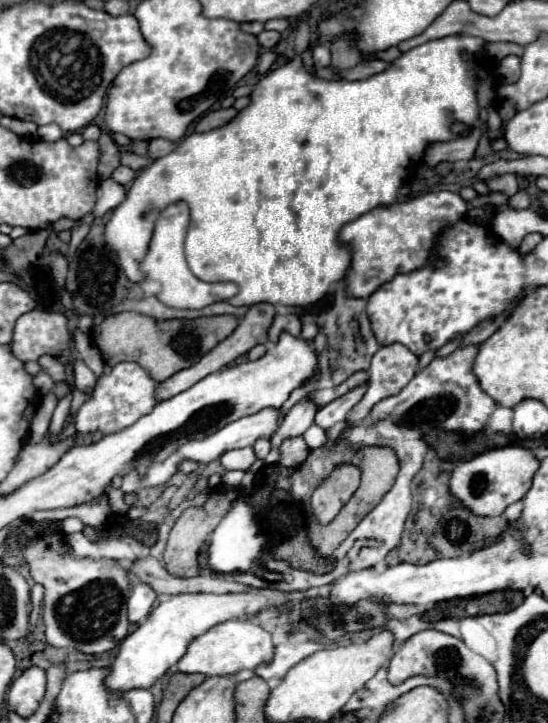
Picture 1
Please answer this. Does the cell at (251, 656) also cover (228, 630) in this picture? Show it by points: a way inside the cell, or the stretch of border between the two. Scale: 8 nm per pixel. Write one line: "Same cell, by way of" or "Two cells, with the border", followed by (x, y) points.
Same cell, by way of (243, 642)

